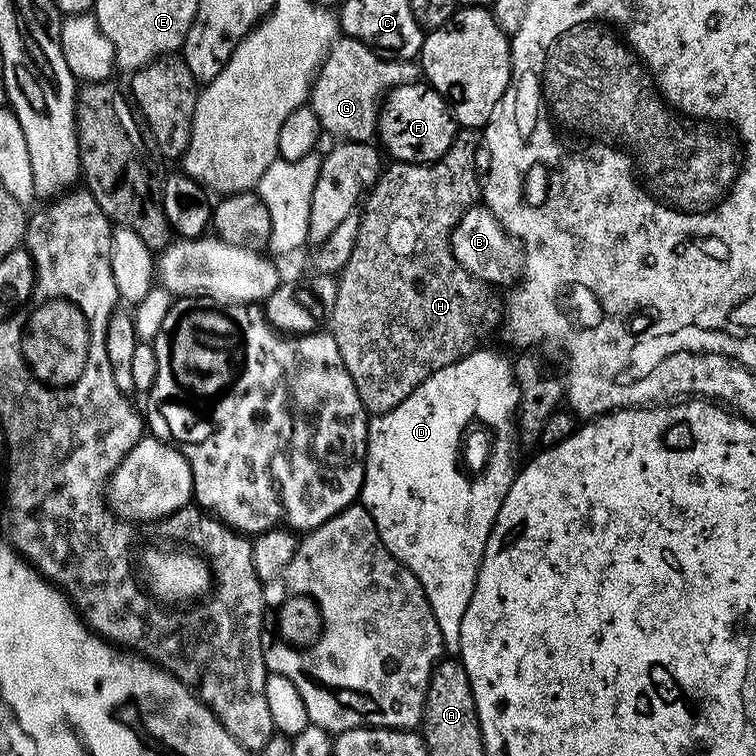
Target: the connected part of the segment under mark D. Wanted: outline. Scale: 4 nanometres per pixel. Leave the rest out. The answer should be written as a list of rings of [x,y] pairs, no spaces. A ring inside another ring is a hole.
[[[477,347],[458,362],[430,374],[430,378],[417,386],[410,398],[402,398],[394,410],[369,419],[368,453],[364,459],[364,485],[360,491],[360,500],[374,518],[374,526],[386,550],[390,550],[392,557],[418,578],[430,602],[430,610],[434,610],[438,630],[442,630],[445,649],[452,654],[460,650],[462,614],[466,614],[470,594],[474,594],[476,575],[492,523],[498,518],[498,510],[518,471],[514,413],[520,403],[520,394],[516,391],[514,364],[502,353],[484,347]],[[477,415],[500,428],[500,448],[496,448],[492,468],[486,468],[478,477],[466,478],[459,475],[461,465],[457,464],[455,442],[462,422]]]

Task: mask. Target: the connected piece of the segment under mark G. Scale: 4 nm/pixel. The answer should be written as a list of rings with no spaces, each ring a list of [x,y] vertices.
[[[347,38],[337,39],[336,43],[328,51],[315,80],[312,81],[310,93],[310,106],[318,118],[321,129],[328,132],[332,138],[343,138],[344,140],[358,140],[368,142],[377,135],[380,122],[380,110],[378,105],[382,97],[391,92],[393,88],[403,84],[414,84],[421,79],[422,73],[419,63],[407,60],[386,60],[372,48],[367,48],[361,40],[350,40]]]

